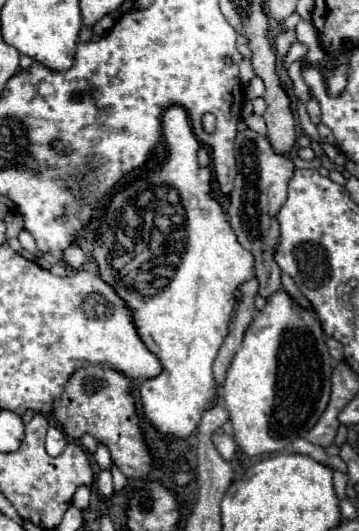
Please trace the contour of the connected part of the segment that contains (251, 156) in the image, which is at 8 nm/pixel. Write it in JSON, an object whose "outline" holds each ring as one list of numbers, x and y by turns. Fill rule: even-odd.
{"outline":[[240,131,236,135,236,163,238,175,234,181,234,189,230,193,230,207,228,207,228,221,238,237,238,243,248,249,256,259,256,279,260,281,260,295,270,299,274,293,282,291,280,281,280,267,274,261,274,251,280,239,280,223,278,211,286,203,288,183,294,177,294,163,288,157,280,157,274,153,268,137,258,135,256,131]]}

